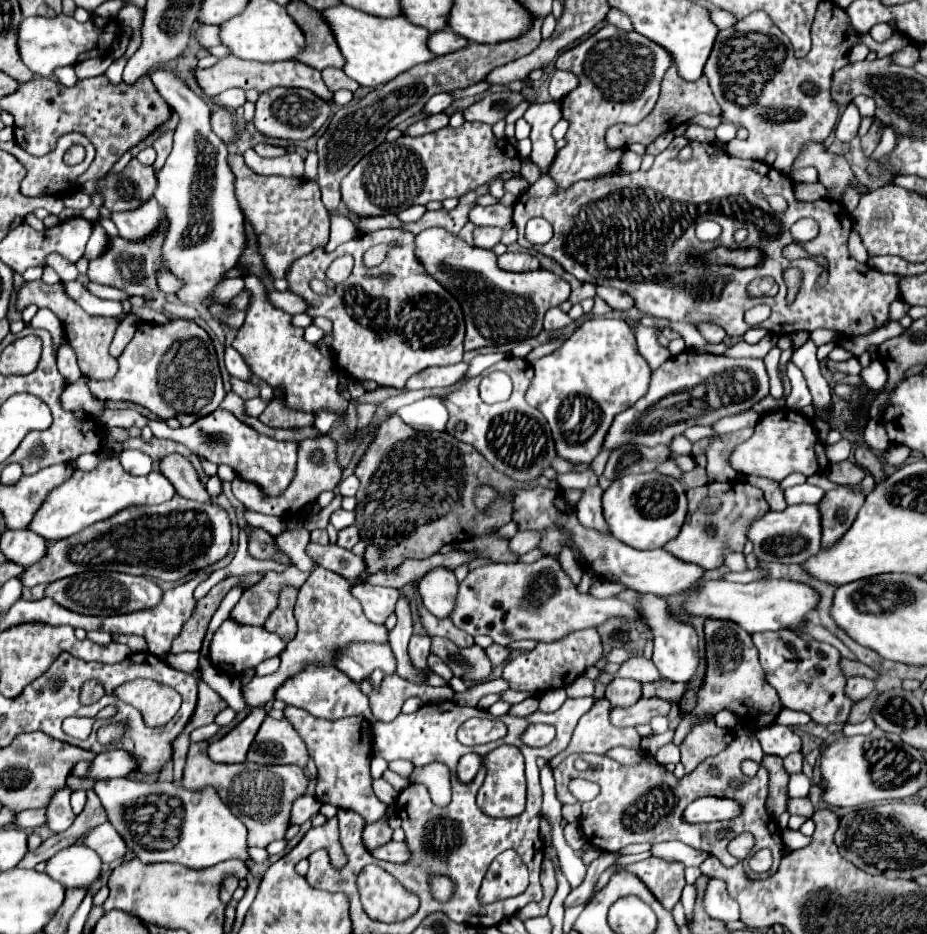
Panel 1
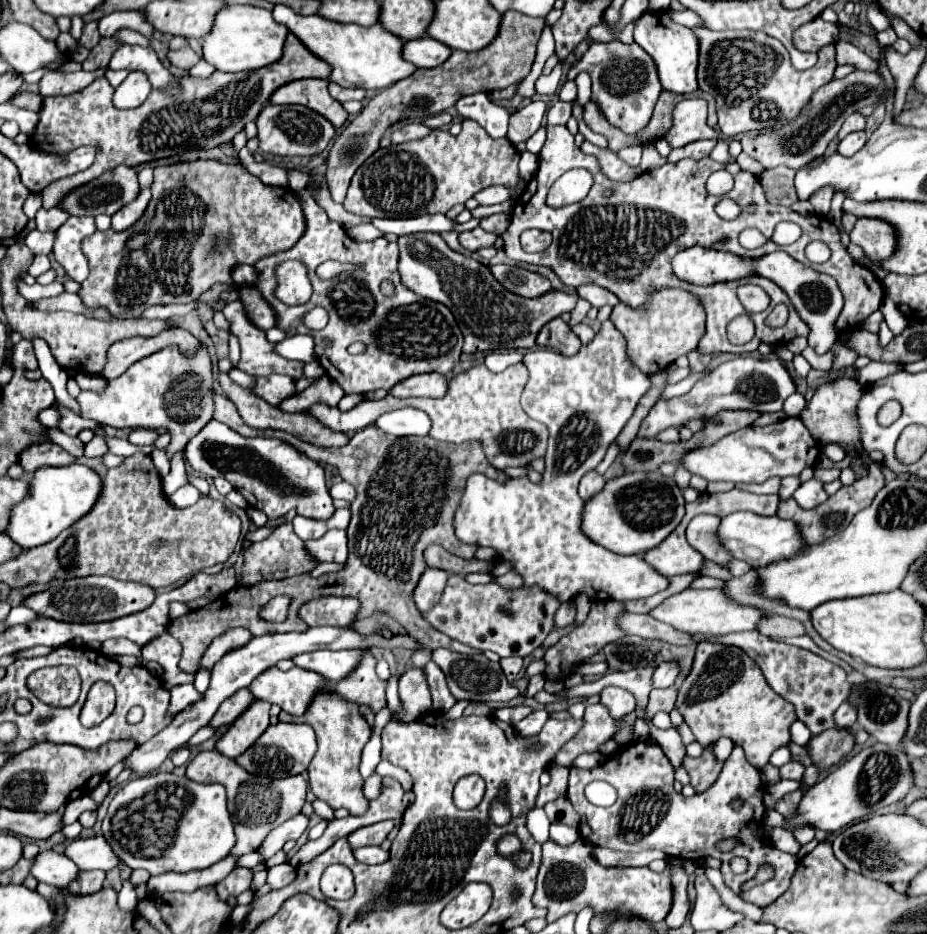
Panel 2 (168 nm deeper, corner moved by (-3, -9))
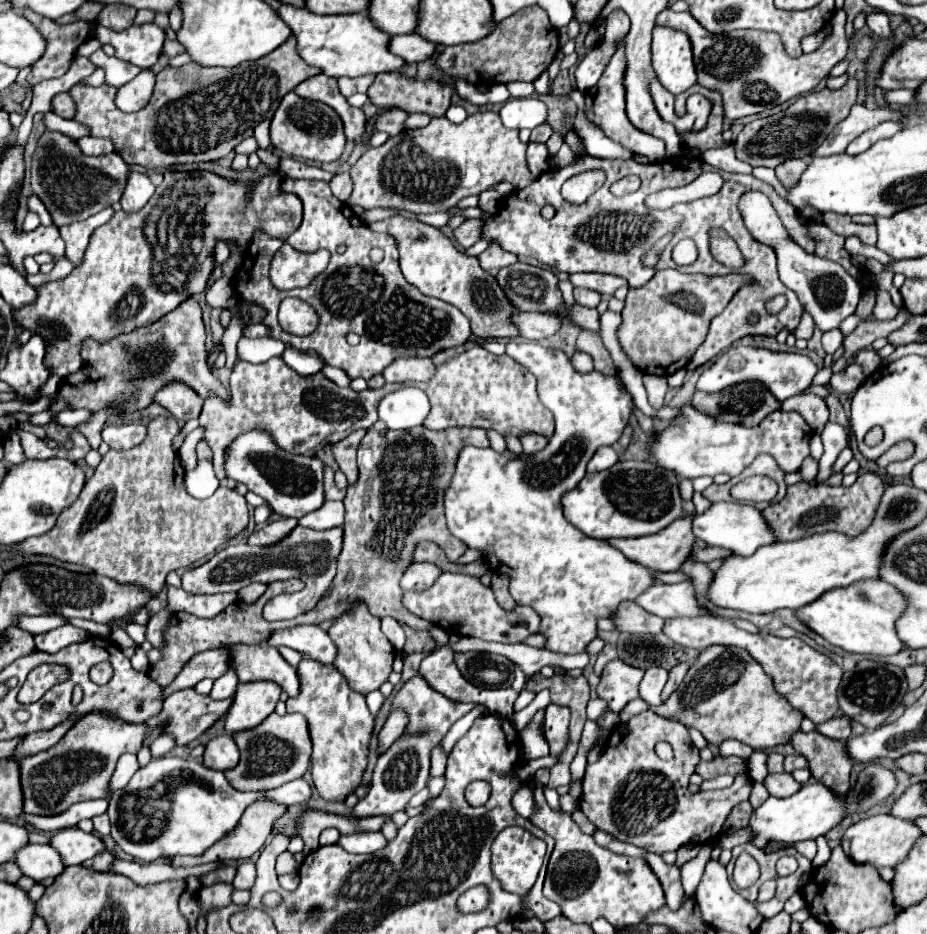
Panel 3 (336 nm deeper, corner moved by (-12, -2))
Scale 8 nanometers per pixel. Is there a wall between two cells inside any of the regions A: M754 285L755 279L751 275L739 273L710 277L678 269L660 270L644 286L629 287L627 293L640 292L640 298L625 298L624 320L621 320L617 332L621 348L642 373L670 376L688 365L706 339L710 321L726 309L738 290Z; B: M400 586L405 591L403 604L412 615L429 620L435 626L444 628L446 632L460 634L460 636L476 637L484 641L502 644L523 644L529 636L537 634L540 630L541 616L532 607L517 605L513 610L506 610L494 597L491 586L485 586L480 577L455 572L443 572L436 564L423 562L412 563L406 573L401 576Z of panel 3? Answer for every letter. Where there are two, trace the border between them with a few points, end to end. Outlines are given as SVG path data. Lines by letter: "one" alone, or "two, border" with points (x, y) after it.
A: one
B: two, border (443, 572), (429, 587), (405, 592)

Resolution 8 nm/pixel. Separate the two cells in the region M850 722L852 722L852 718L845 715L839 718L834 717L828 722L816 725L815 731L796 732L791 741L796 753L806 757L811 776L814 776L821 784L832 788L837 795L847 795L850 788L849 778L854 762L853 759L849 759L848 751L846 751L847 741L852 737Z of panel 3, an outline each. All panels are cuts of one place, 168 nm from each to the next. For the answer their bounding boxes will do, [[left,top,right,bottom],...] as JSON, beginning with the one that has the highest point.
[[815,716,852,741],[791,731,854,795]]

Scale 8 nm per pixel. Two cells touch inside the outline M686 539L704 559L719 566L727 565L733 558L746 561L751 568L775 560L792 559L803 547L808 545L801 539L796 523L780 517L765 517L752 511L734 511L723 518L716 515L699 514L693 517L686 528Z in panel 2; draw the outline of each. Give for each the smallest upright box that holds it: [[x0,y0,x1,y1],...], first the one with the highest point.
[[716,511,808,568],[686,514,733,566]]

